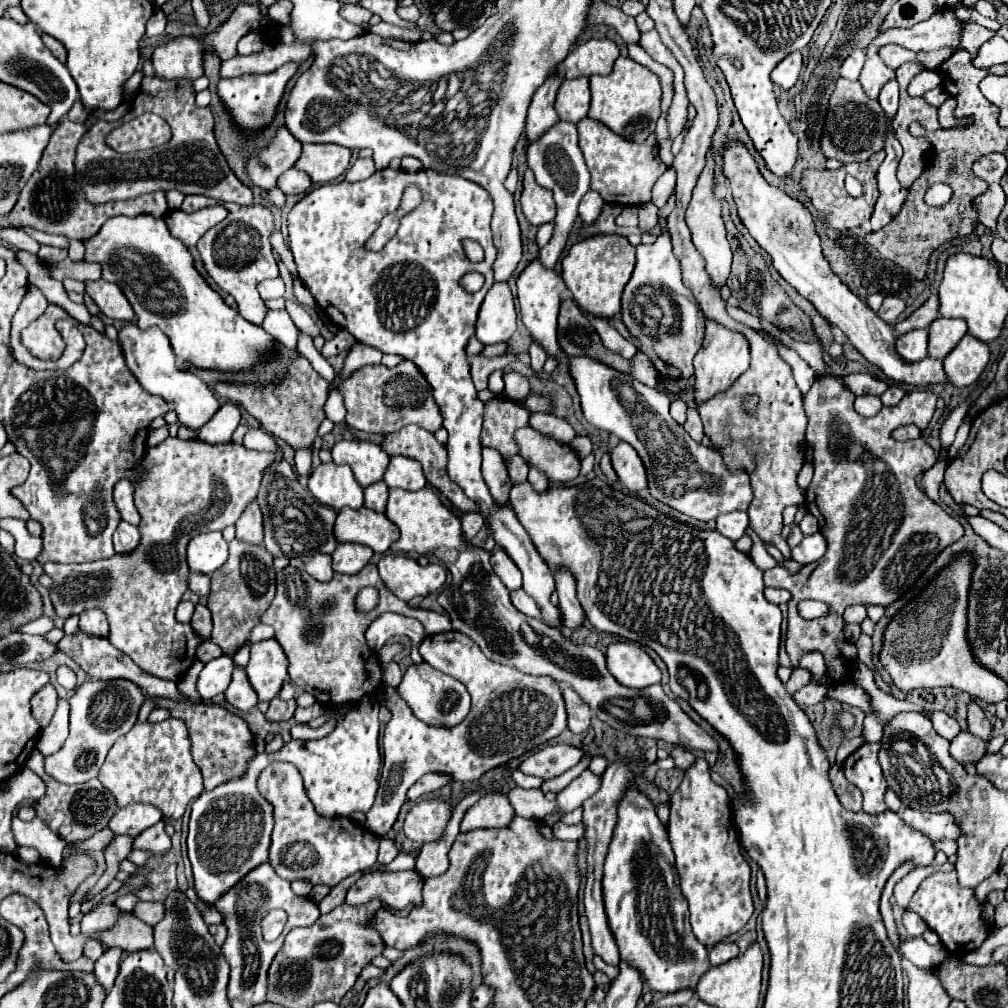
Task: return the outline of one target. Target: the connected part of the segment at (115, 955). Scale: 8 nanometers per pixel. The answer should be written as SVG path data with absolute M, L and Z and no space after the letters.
M111 948L109 952L103 952L103 956L95 962L93 974L95 974L97 984L103 986L105 992L109 992L109 988L113 988L113 982L119 972L119 958L121 958L121 950Z

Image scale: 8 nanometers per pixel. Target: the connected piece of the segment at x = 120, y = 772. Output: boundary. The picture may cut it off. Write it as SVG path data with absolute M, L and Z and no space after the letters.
M167 718L157 724L147 720L137 722L109 750L99 780L115 796L119 808L133 802L147 802L157 806L165 818L171 820L181 818L187 804L203 792L201 772L191 758L189 728L177 718Z

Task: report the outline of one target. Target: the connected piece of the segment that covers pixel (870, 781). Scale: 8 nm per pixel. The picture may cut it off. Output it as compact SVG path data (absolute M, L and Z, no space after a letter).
M867 742L859 750L855 750L843 764L847 780L863 792L863 810L867 814L881 814L887 810L883 796L889 786L879 768L879 748L879 744Z

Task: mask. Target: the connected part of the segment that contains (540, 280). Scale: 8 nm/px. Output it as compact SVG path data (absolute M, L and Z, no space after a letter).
M539 258L527 264L527 268L519 274L517 278L517 298L519 298L519 308L521 308L521 318L523 324L529 328L531 336L535 342L539 342L549 356L559 358L563 352L557 348L557 314L559 314L559 292L565 290L563 280L555 274L555 270L545 268Z

